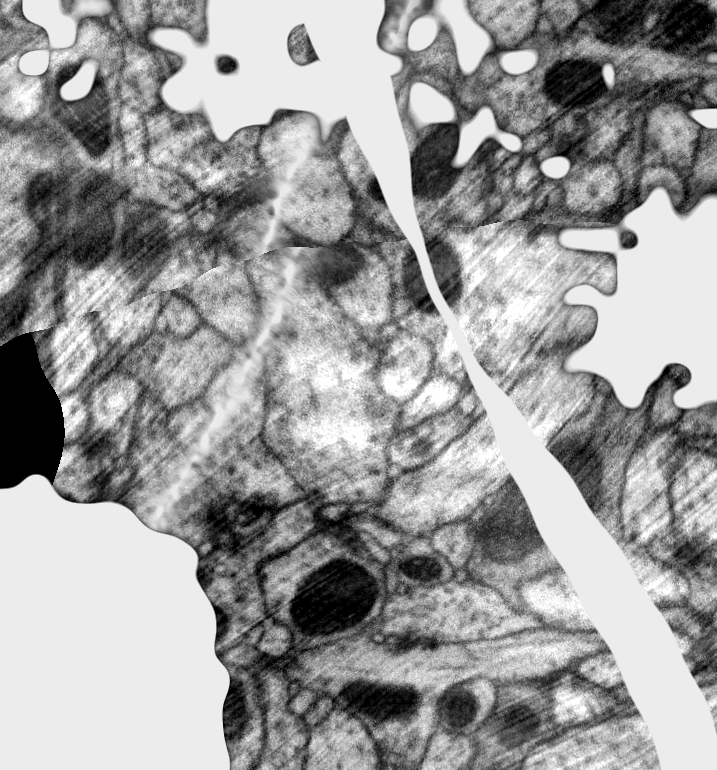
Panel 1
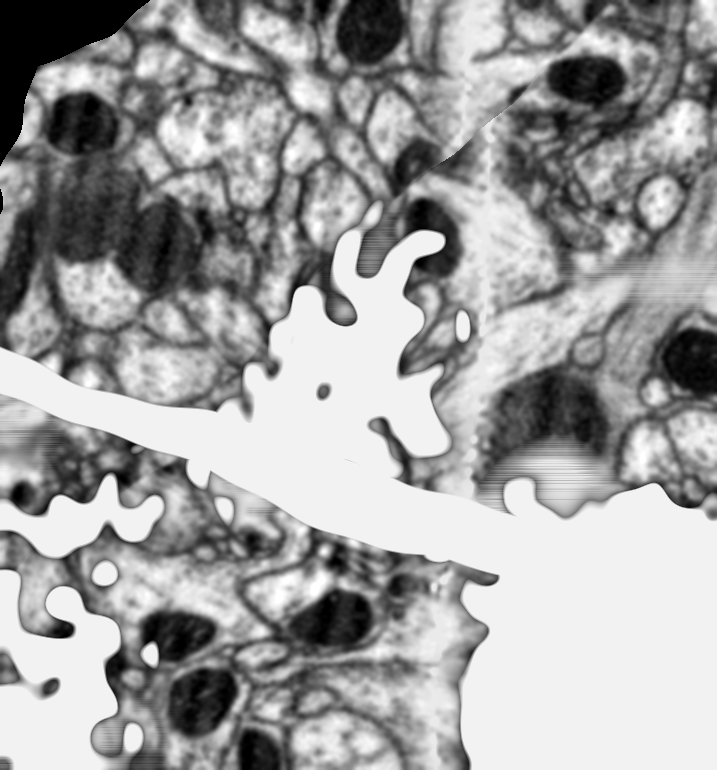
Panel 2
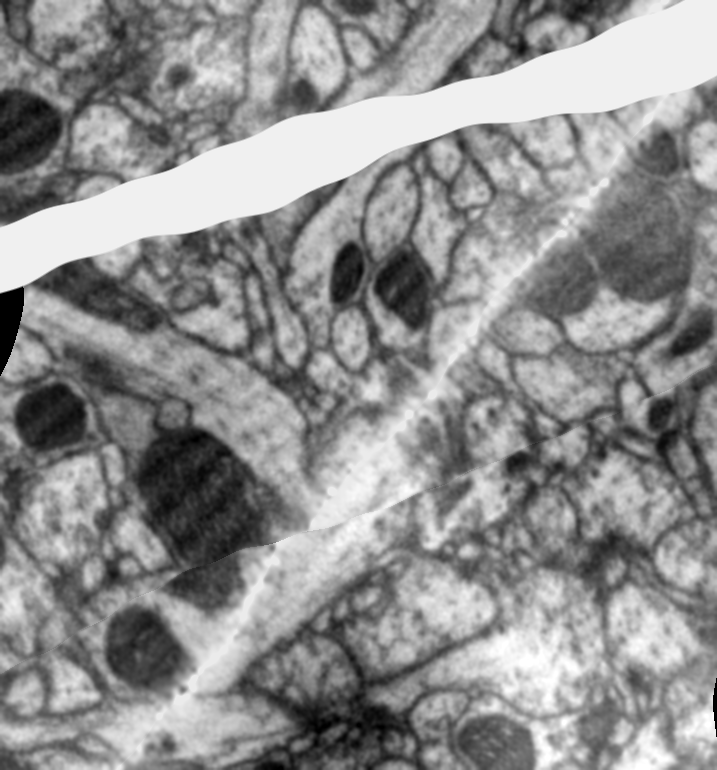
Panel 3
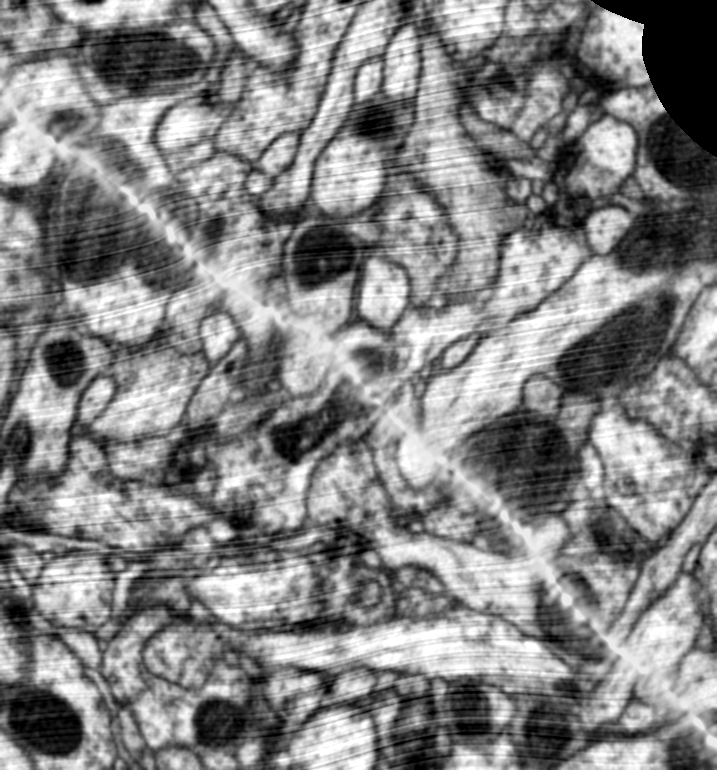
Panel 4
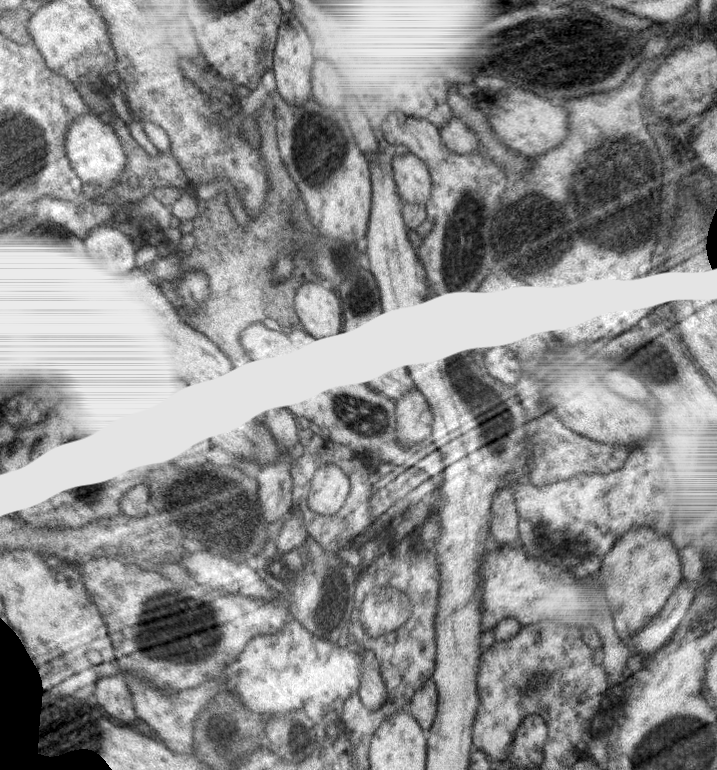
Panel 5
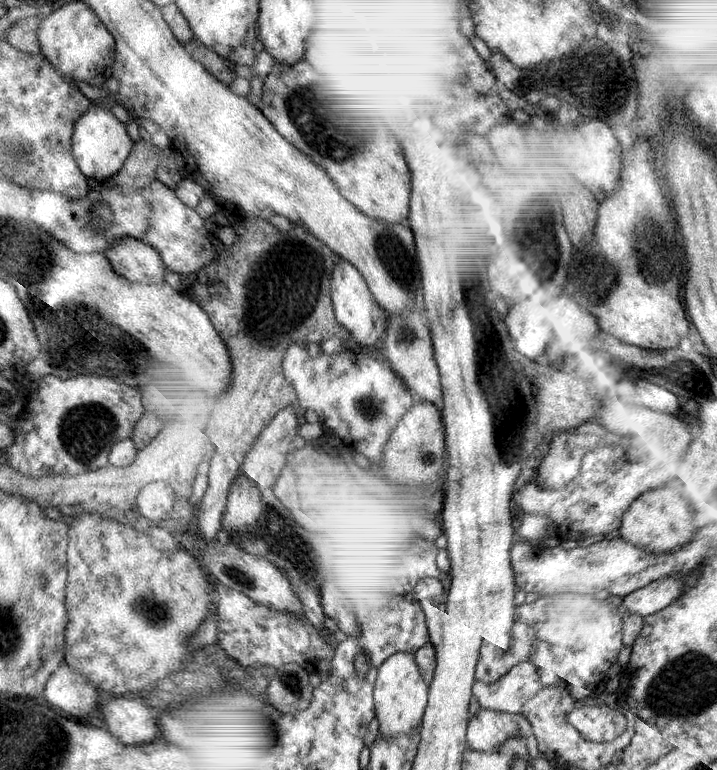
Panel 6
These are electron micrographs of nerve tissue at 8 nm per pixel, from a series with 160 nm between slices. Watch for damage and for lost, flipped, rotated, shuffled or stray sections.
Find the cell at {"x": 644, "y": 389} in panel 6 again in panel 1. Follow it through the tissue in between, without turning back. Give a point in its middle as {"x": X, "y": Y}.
{"x": 68, "y": 420}

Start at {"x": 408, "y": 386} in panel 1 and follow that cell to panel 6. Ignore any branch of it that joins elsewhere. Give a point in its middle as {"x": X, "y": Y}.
{"x": 351, "y": 301}

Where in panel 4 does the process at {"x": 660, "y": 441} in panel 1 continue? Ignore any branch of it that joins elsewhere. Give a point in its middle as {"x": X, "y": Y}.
{"x": 555, "y": 533}

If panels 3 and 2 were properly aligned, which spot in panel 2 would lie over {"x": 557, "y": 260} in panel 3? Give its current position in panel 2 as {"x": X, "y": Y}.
{"x": 144, "y": 240}

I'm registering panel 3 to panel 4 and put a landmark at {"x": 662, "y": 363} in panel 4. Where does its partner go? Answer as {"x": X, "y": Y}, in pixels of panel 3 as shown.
{"x": 62, "y": 389}

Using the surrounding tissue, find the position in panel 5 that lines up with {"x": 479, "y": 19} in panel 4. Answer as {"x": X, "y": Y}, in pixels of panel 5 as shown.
{"x": 216, "y": 41}

